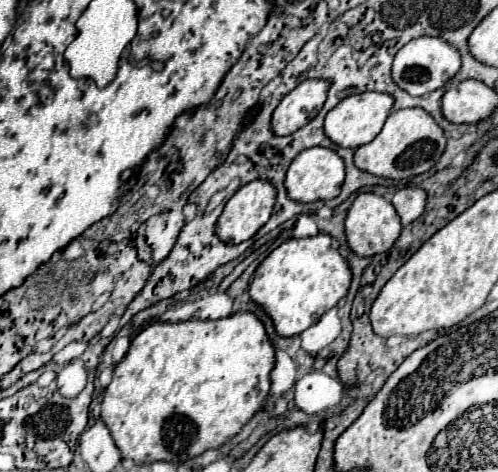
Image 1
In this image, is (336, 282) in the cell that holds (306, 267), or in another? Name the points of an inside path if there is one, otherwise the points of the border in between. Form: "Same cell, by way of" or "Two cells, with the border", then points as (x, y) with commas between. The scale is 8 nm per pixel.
Same cell, by way of (321, 273)

